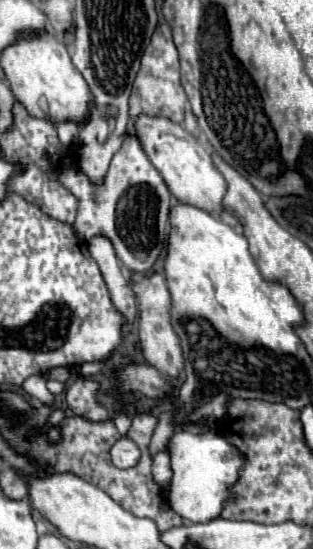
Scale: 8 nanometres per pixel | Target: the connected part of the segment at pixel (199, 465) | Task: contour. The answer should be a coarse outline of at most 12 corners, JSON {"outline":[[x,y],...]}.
{"outline":[[178,430],[172,510],[220,516],[244,456],[218,432]]}

